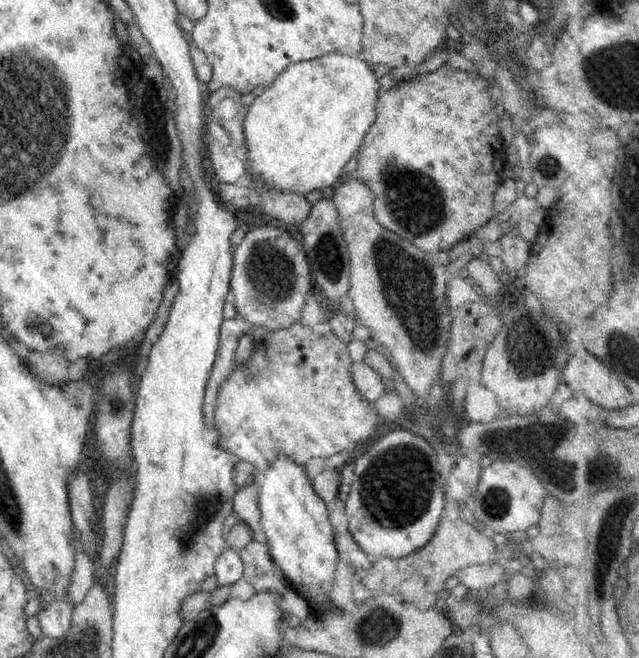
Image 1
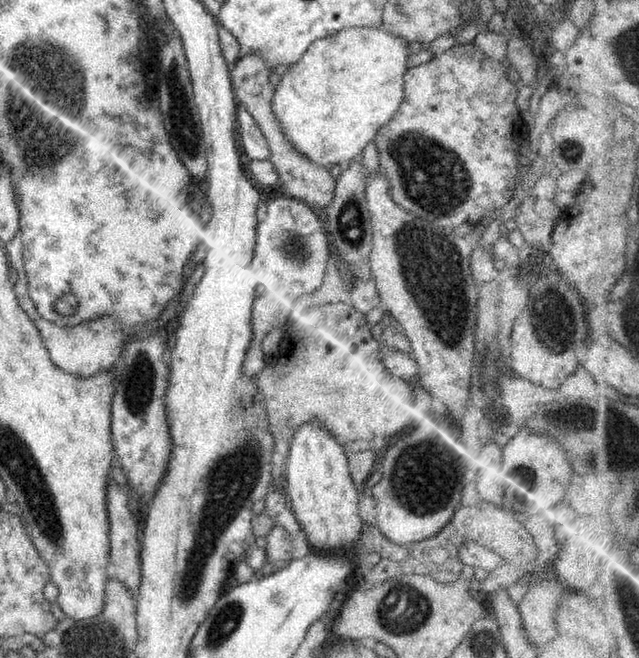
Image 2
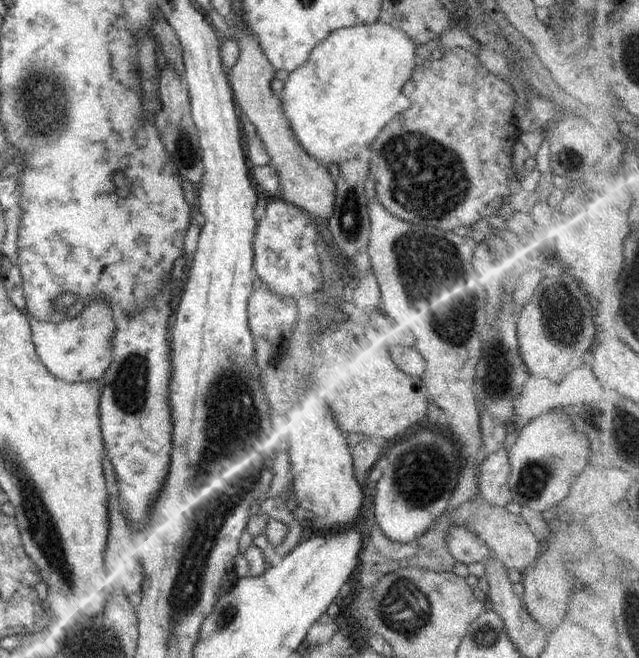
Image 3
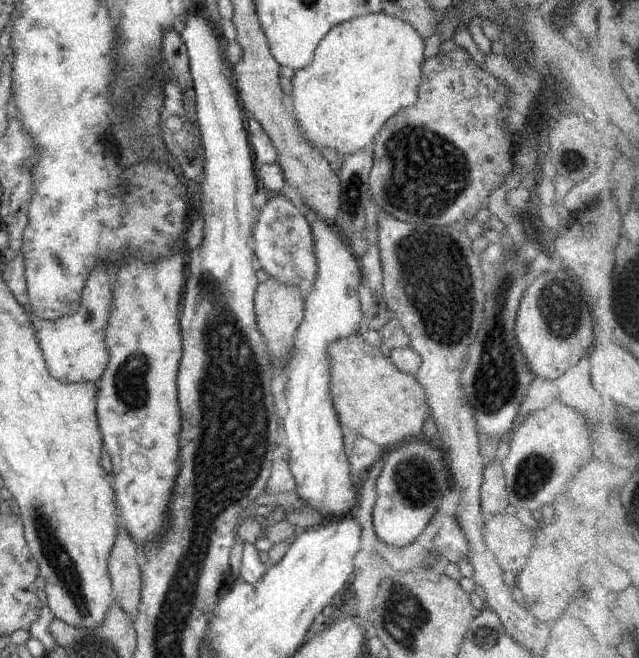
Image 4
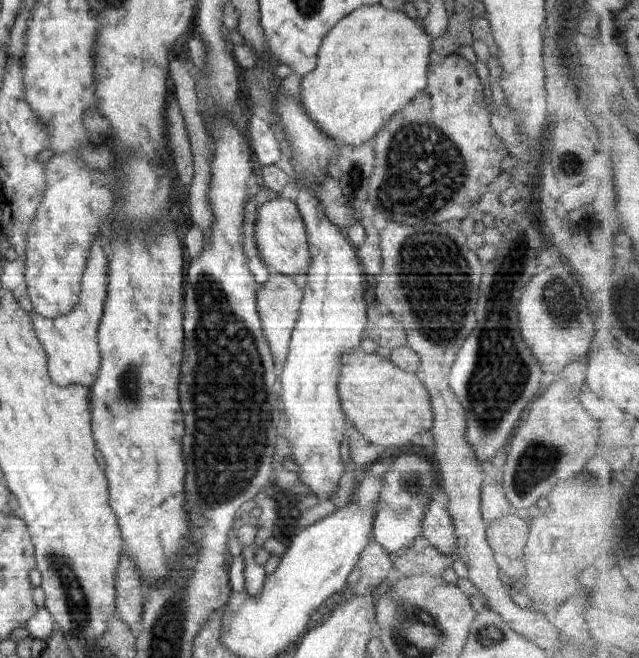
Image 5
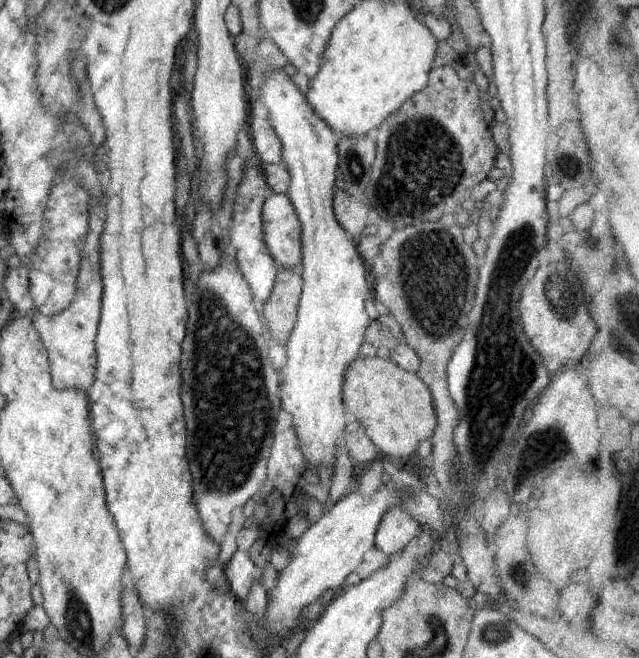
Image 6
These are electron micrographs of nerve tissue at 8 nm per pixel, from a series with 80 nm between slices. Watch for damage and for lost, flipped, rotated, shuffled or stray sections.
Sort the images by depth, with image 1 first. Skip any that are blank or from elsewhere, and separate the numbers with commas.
1, 2, 3, 4, 5, 6

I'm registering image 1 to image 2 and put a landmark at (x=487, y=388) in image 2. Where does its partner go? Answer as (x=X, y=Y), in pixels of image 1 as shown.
(x=466, y=408)

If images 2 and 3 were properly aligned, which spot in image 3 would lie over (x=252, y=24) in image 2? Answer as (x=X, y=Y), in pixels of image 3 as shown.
(x=253, y=29)

